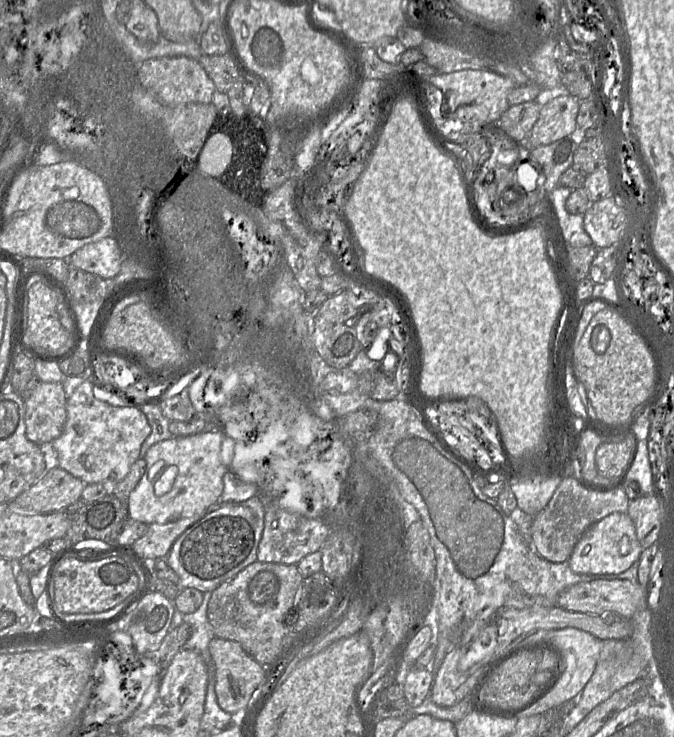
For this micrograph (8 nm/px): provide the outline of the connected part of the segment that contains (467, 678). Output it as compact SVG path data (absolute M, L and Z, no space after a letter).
M496 584L488 592L480 593L474 606L465 613L458 645L444 658L430 690L431 699L437 706L451 707L469 698L478 677L494 662L524 644L523 640L536 631L576 628L600 640L625 640L632 634L631 619L625 619L617 612L591 615L567 611L557 605L525 609L507 607L504 605L504 586Z

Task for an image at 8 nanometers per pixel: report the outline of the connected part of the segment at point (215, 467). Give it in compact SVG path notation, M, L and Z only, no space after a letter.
M203 431L186 437L173 437L150 447L144 457L145 472L127 500L130 520L151 525L165 524L198 514L207 514L219 502L223 491L223 477L228 471L220 459L220 450L225 435L221 431Z

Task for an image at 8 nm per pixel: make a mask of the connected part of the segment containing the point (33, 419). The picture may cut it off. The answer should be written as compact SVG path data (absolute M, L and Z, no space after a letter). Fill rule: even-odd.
M41 381L30 397L27 400L24 400L25 433L27 439L37 445L41 445L50 443L59 437L63 432L67 419L66 402L66 393L62 383Z

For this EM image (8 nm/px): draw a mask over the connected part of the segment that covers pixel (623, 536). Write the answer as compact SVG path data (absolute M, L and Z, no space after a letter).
M614 512L591 525L580 537L568 559L577 574L619 574L639 560L642 547L636 535L634 522L627 513Z

